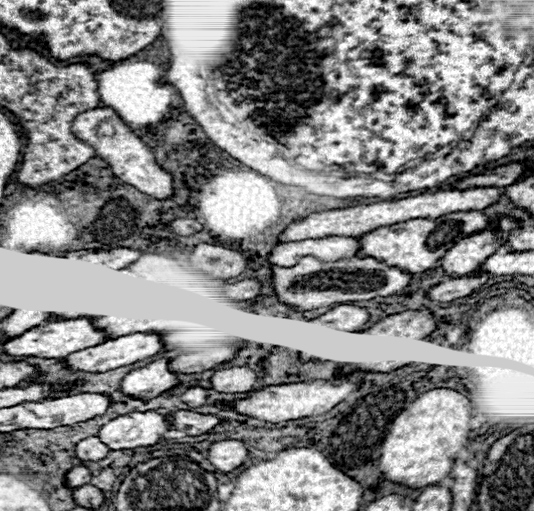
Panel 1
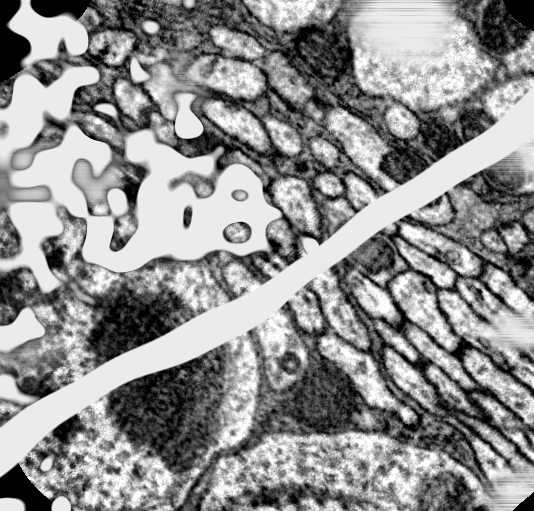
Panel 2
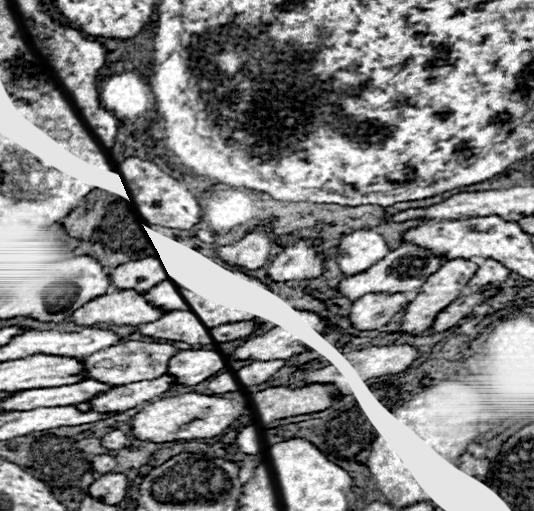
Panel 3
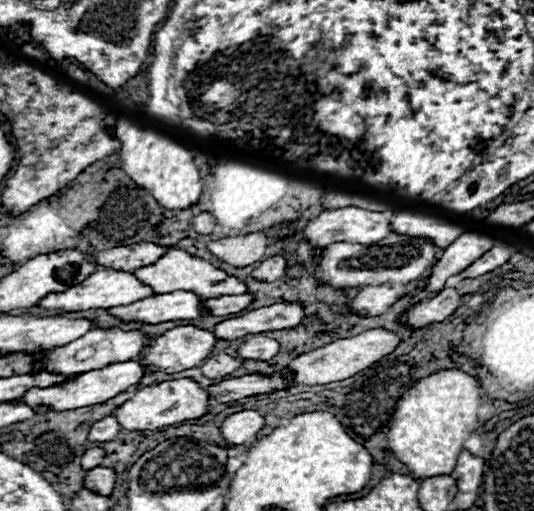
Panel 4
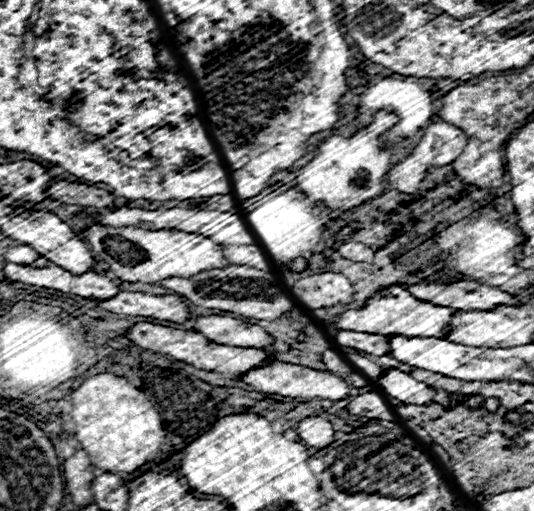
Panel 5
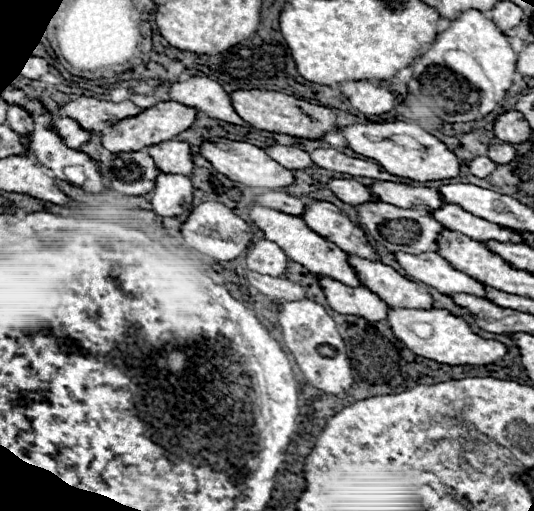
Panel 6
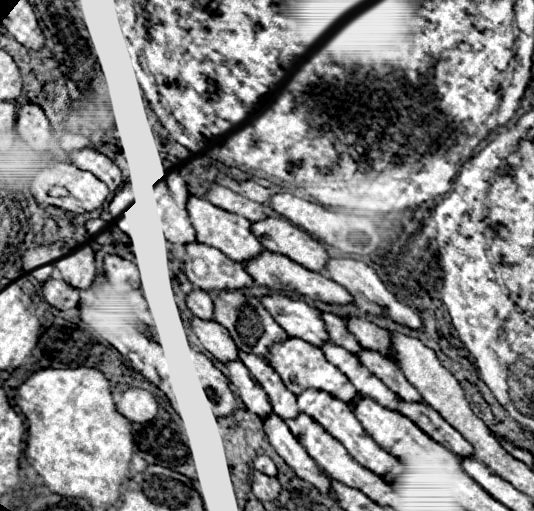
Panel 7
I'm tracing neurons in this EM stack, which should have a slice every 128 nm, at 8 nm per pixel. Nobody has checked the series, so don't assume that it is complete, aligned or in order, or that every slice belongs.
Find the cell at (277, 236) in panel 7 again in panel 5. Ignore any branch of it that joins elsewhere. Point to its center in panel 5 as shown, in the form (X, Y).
(470, 296)

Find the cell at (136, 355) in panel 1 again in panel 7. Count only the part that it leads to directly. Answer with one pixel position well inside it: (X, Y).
(209, 269)

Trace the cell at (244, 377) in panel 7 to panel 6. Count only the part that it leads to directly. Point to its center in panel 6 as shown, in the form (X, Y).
(503, 210)

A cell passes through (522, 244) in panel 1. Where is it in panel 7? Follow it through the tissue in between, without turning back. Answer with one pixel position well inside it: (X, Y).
(0, 125)

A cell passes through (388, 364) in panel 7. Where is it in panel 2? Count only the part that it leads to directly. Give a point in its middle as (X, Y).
(454, 395)

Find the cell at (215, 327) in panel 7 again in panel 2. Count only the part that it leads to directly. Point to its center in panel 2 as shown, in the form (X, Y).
(363, 196)

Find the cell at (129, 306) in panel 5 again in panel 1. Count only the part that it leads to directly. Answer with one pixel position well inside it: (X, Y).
(446, 292)

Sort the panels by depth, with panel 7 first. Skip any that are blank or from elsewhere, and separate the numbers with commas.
7, 2, 6, 3, 4, 1, 5

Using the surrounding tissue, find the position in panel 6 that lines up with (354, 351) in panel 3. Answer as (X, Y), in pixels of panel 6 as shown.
(227, 128)

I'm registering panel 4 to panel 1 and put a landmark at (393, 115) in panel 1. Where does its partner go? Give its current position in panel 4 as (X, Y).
(382, 150)

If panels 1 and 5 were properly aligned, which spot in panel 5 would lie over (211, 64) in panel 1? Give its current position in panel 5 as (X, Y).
(314, 81)

